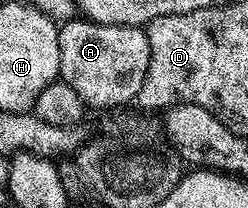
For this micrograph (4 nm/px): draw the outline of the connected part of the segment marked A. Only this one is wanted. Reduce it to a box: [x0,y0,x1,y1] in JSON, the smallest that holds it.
[59,17,150,109]

